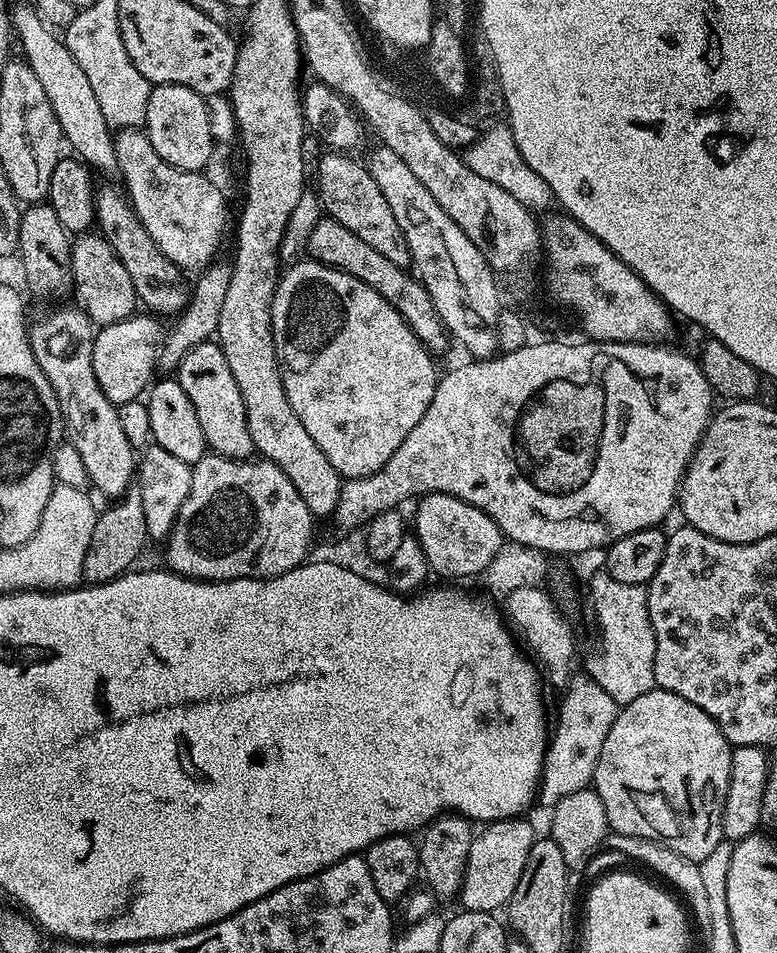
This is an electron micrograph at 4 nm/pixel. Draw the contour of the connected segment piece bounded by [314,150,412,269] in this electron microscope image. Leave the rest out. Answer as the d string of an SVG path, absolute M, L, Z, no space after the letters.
M335 150L327 153L320 160L316 168L316 185L314 191L320 198L321 209L331 219L336 220L346 230L358 234L362 242L370 242L378 254L390 258L397 268L407 269L412 263L410 246L402 234L402 226L398 226L398 218L394 218L394 210L390 210L390 202L378 190L378 182L368 173L367 167L360 164L348 154L341 154Z

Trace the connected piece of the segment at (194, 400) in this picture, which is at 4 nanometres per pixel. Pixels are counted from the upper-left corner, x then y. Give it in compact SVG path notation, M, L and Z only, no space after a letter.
M219 343L194 346L186 354L186 358L182 358L174 379L182 386L182 390L186 390L186 398L190 398L194 414L198 414L198 423L202 425L202 434L209 449L217 456L227 456L229 460L249 459L254 449L250 430L246 426L246 406Z

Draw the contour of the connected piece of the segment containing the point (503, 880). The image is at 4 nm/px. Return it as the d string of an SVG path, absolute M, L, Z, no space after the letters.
M526 818L491 821L485 827L488 829L481 833L479 831L473 837L458 893L458 901L460 900L460 906L465 911L495 913L498 908L503 909L513 896L536 839L531 824L524 819Z

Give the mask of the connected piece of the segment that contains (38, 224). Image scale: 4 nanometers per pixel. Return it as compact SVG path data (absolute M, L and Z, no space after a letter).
M32 202L21 211L19 256L28 275L28 288L34 295L64 296L73 291L72 240L62 222L58 222L51 203Z

